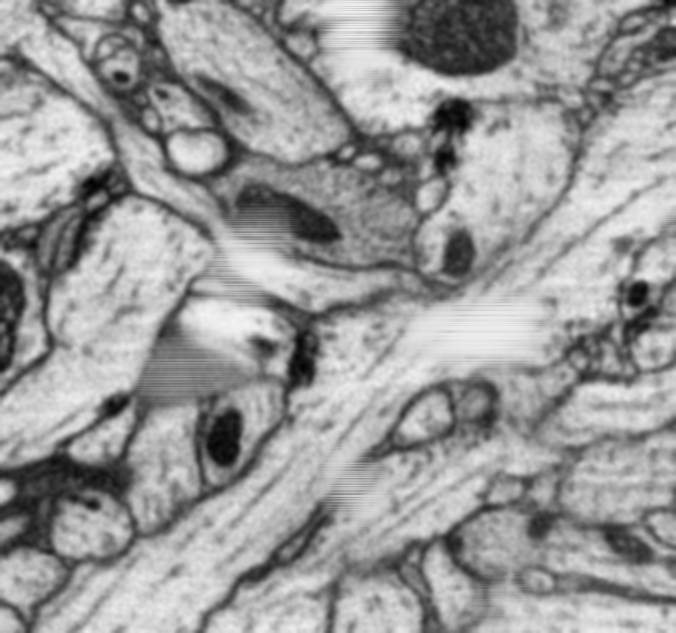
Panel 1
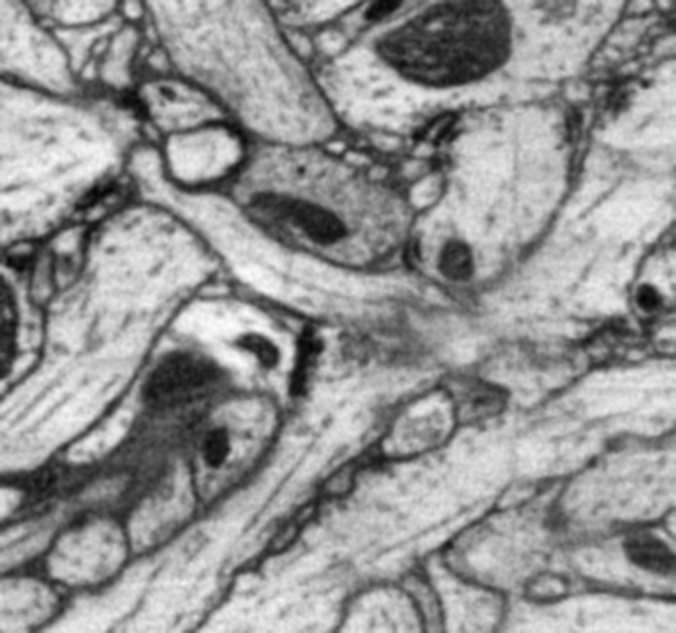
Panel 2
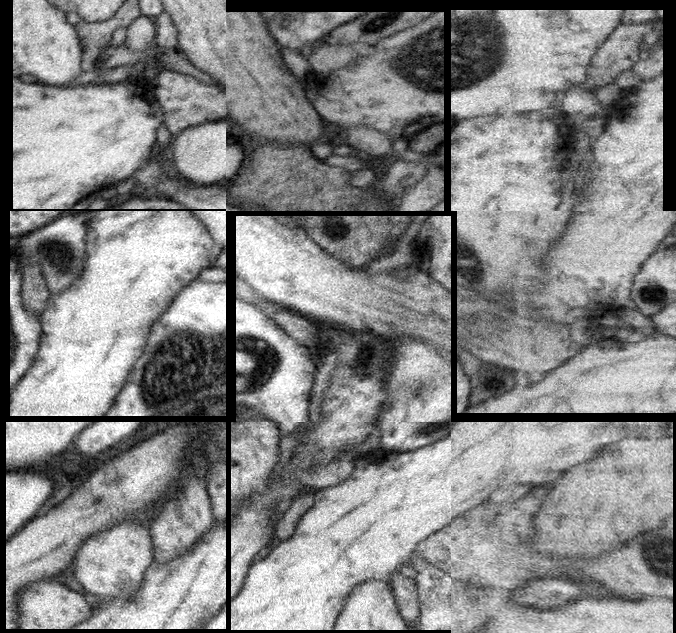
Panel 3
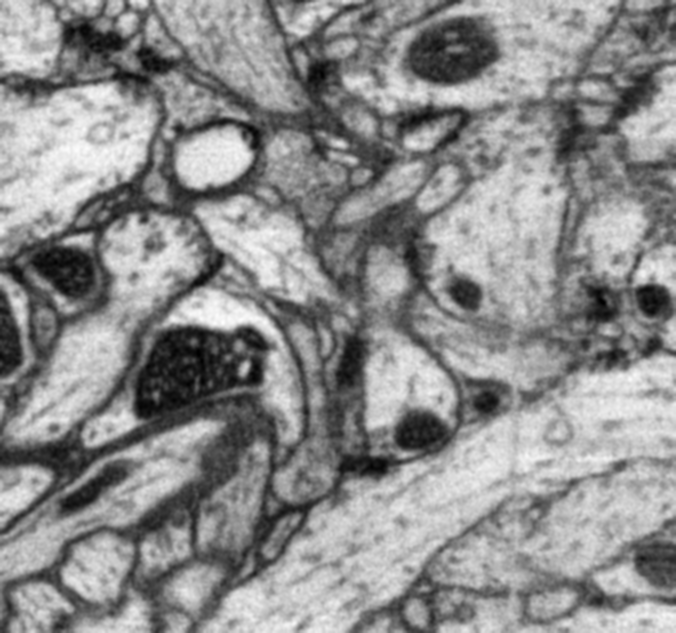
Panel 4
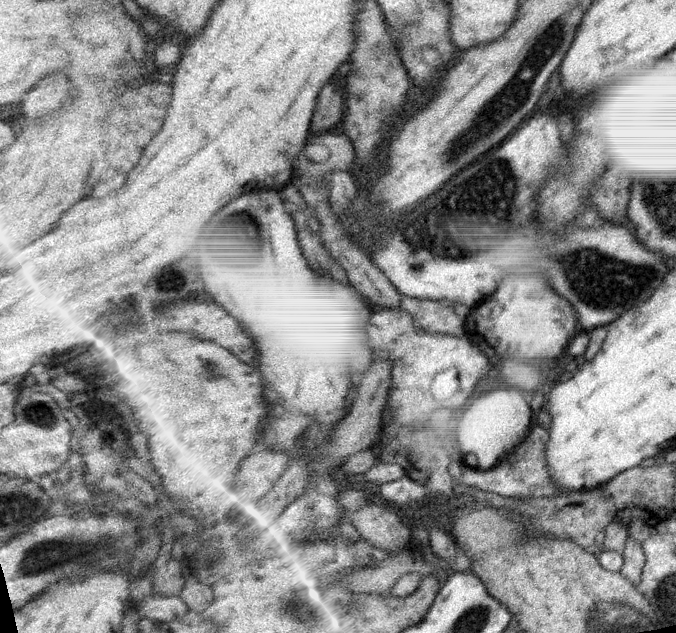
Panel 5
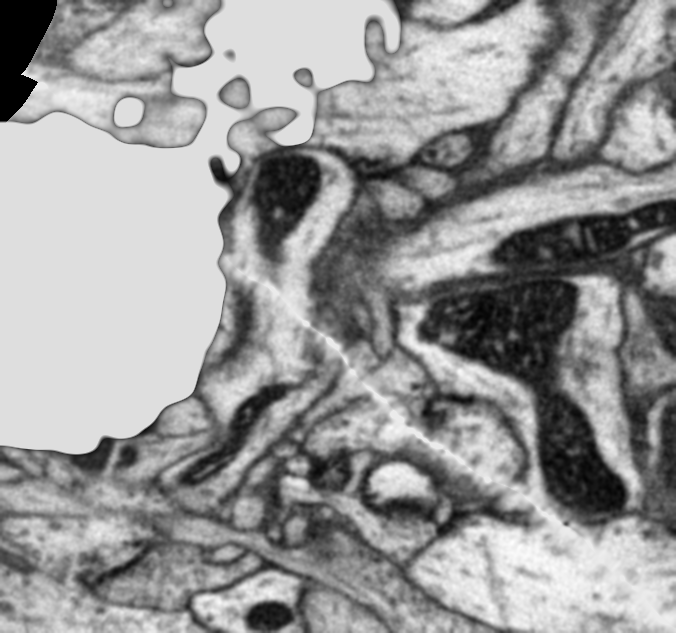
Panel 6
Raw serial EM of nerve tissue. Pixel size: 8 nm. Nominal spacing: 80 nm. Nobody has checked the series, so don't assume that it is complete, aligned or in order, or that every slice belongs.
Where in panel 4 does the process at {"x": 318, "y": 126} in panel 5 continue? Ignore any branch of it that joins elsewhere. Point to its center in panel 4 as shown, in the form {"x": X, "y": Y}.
{"x": 282, "y": 526}

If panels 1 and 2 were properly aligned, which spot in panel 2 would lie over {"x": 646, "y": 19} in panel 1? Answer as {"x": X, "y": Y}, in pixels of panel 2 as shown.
{"x": 653, "y": 2}

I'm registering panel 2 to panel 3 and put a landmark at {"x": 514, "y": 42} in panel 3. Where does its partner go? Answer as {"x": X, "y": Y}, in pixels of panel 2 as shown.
{"x": 516, "y": 32}

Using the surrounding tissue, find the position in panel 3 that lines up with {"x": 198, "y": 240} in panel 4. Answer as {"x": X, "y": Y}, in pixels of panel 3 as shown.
{"x": 198, "y": 231}

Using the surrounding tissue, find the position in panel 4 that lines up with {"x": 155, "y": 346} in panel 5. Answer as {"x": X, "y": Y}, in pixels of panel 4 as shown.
{"x": 516, "y": 337}

